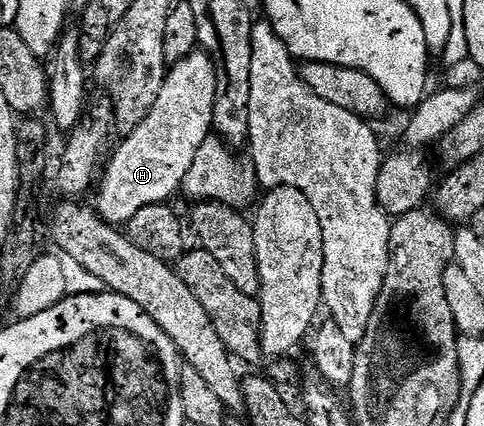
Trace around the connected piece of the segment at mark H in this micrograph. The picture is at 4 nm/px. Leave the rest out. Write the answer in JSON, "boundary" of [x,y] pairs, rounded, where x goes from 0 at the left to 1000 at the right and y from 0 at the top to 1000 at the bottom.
{"boundary":[[[407,120],[384,129],[384,138],[362,146],[345,164],[335,214],[326,214],[326,232],[318,232],[318,251],[310,251],[310,270],[302,270],[302,279],[285,289],[275,312],[254,324],[256,333],[250,336],[240,371],[236,359],[221,380],[223,401],[217,411],[213,404],[211,415],[217,420],[215,427],[213,420],[205,427],[207,455],[200,458],[198,472],[194,469],[194,488],[211,516],[242,533],[262,531],[264,519],[277,514],[285,495],[293,495],[293,486],[353,474],[353,462],[374,451],[384,401],[393,401],[393,390],[401,385],[401,364],[409,364],[409,345],[417,345],[417,336],[426,336],[426,326],[440,310],[448,204],[446,160],[432,124]]]}

